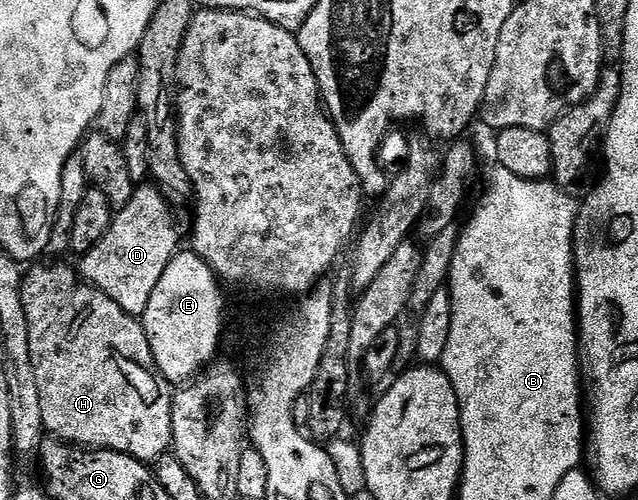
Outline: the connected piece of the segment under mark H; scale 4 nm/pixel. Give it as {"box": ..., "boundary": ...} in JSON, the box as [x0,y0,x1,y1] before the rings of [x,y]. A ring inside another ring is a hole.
{"box":[22,264,172,462],"boundary":[[[50,264],[47,268],[34,268],[31,272],[27,271],[22,278],[22,301],[24,302],[24,314],[28,318],[28,350],[32,354],[32,371],[36,373],[36,387],[40,393],[40,411],[44,417],[44,426],[46,432],[51,437],[57,438],[71,446],[77,446],[83,450],[101,450],[104,452],[119,452],[120,454],[128,454],[132,458],[143,462],[157,461],[158,457],[165,456],[171,451],[172,448],[172,414],[170,413],[170,405],[172,403],[172,392],[169,387],[164,383],[156,362],[152,358],[152,346],[148,346],[148,334],[144,330],[141,319],[136,316],[130,316],[123,308],[116,306],[116,302],[112,302],[112,298],[108,298],[108,294],[104,294],[100,289],[94,288],[91,284],[85,283],[80,279],[79,273],[74,272],[66,264]]]}

